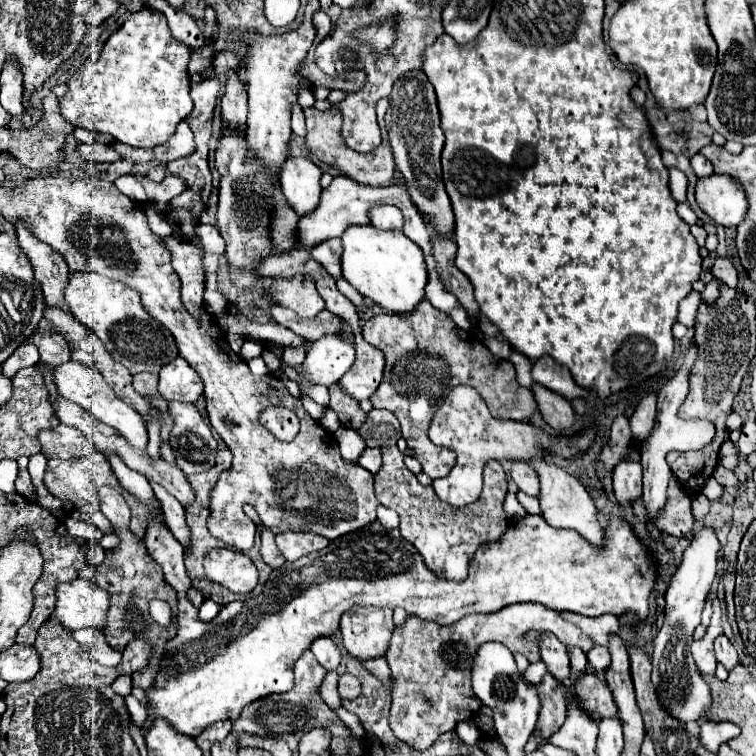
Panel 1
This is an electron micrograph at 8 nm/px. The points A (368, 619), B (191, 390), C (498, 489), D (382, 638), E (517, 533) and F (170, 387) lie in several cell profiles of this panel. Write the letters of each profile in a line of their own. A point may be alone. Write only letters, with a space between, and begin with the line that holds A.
A D
B F
C
E

